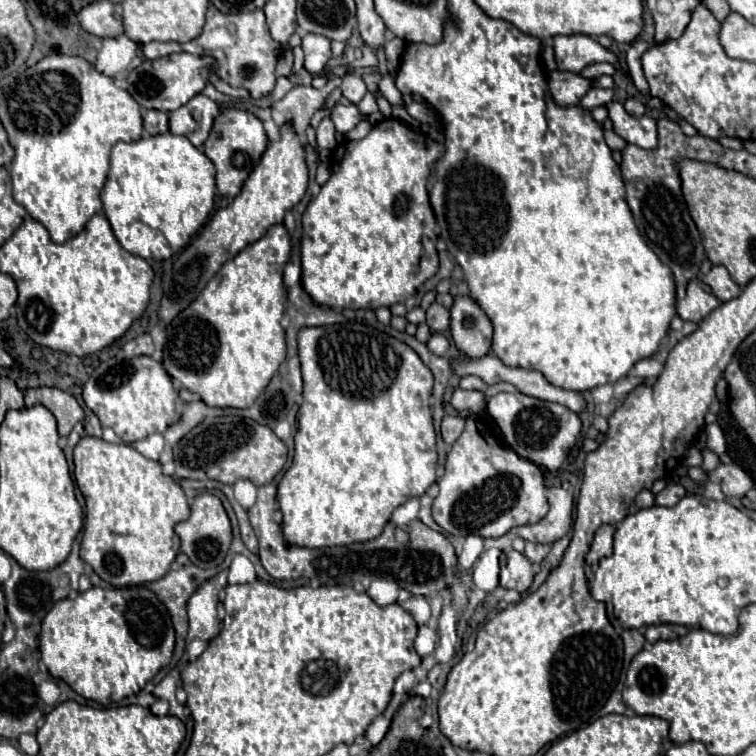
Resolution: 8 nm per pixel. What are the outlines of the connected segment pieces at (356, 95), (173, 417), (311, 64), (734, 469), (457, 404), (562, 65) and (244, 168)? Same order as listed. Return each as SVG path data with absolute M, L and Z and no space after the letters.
M344 75L340 89L342 89L342 95L348 101L352 101L352 103L358 103L366 95L366 91L368 91L366 83L358 75Z
M112 357L100 363L86 381L82 397L102 427L110 427L126 443L140 441L152 433L164 433L166 427L178 423L178 391L172 385L172 377L152 357Z
M306 33L302 37L302 49L304 49L304 55L306 55L306 61L304 61L306 71L310 75L324 73L324 67L326 67L328 59L332 57L330 41L326 37L322 37L322 35Z
M730 463L730 465L718 465L718 469L708 473L710 481L718 481L722 487L722 493L728 499L740 499L752 489L752 479L744 473L742 467Z
M456 389L452 393L450 399L452 407L456 411L470 411L472 415L478 415L486 409L486 399L484 399L484 391L466 391L466 389Z
M556 35L554 37L554 57L558 71L582 71L590 63L608 61L618 65L614 53L604 49L598 41L588 35Z
M224 109L216 117L210 137L204 143L204 153L216 167L216 187L220 195L226 195L226 197L238 195L242 183L246 181L250 171L258 165L266 145L268 145L268 137L262 129L262 121L256 119L252 113L246 113L240 109Z

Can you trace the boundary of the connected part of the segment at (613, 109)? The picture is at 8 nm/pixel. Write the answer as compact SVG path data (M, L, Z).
M612 101L608 103L608 117L612 121L612 129L626 141L634 143L642 149L654 149L658 143L656 137L656 121L652 117L632 117L624 111L622 103Z

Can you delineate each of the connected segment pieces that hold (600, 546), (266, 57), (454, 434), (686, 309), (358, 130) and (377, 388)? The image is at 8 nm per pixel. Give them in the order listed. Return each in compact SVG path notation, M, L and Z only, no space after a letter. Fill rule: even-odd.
M600 525L596 535L594 535L594 541L590 545L590 551L586 555L586 563L596 567L598 561L602 557L608 557L612 555L612 535L614 535L614 527L612 525Z
M210 3L202 35L198 35L186 43L152 41L148 45L142 45L142 51L144 51L146 59L150 59L148 55L152 55L152 59L156 59L156 57L160 57L160 53L182 53L182 51L198 55L198 57L212 57L214 59L212 71L222 81L226 81L232 87L246 89L250 93L250 97L254 97L254 99L262 99L262 97L268 97L274 89L274 81L276 81L274 69L276 69L278 55L282 51L282 45L270 37L264 11L254 9L254 11L232 15L232 13L218 11Z
M444 415L444 419L442 419L442 439L444 439L446 443L454 443L454 441L460 437L460 433L462 433L464 423L466 423L464 417Z
M692 279L686 287L684 299L676 301L676 311L684 321L700 323L704 317L708 317L720 301L712 295L710 287L706 287L700 279Z
M362 119L352 131L346 133L346 137L348 137L348 139L360 139L360 137L366 137L366 135L370 133L370 129L372 129L372 125L370 125L366 119Z
M346 321L336 325L324 327L302 327L298 333L298 355L302 363L302 379L304 379L304 401L298 411L298 431L296 431L296 451L290 469L284 473L282 481L278 483L278 505L284 515L282 529L288 543L298 547L334 547L334 545L348 545L358 541L376 539L384 525L390 521L390 515L396 507L406 503L410 497L422 497L426 489L436 481L436 431L432 425L430 413L430 393L432 393L432 375L430 369L414 355L412 347L394 339L392 335L374 329L364 323Z

